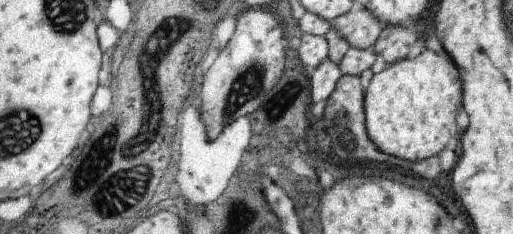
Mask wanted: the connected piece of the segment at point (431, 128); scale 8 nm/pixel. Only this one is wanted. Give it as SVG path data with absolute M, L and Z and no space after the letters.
M426 51L414 59L405 59L388 66L382 73L371 78L365 93L367 130L376 147L385 154L406 161L421 162L428 157L440 155L450 139L458 133L458 109L462 101L462 81L456 65L432 51Z

